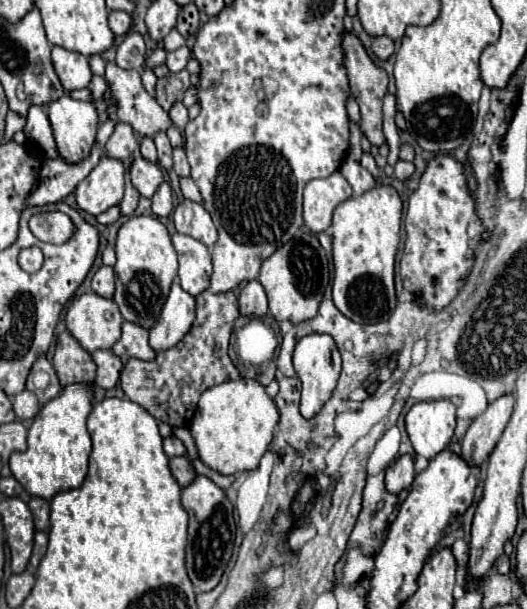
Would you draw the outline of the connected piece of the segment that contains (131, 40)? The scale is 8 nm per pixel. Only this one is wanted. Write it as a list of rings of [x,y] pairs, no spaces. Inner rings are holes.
[[[130,32],[116,50],[116,64],[124,70],[140,70],[146,62],[144,38],[138,32]]]

